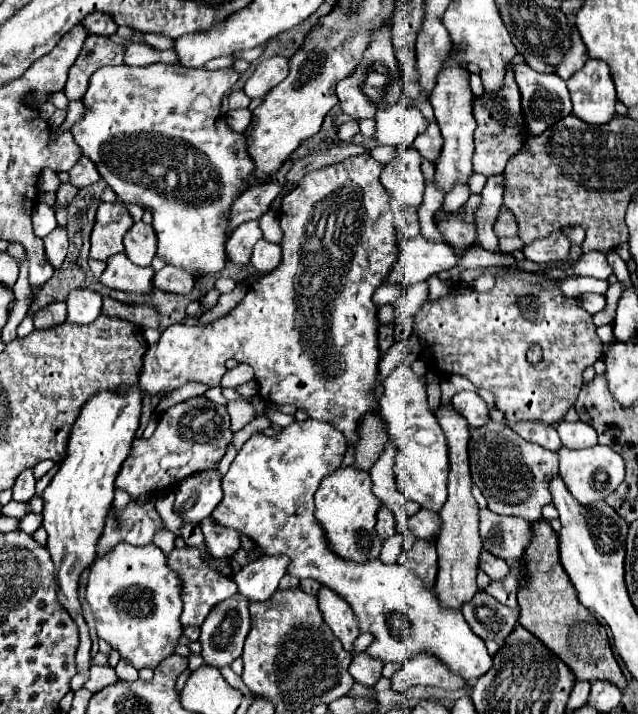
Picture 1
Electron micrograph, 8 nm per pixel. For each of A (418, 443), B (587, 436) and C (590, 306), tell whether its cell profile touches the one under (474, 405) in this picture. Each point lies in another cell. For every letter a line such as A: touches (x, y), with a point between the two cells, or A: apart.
A: apart
B: apart
C: apart

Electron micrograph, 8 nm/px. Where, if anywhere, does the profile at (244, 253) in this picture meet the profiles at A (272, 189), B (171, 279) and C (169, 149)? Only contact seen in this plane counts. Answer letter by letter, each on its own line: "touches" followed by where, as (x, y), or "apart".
A: touches (244, 222)
B: apart
C: touches (225, 244)

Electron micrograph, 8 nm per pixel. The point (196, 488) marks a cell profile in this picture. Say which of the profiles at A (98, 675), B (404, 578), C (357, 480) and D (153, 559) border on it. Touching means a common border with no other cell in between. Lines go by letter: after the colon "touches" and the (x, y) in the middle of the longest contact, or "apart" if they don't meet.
A: apart
B: touches (222, 497)
C: apart
D: apart

